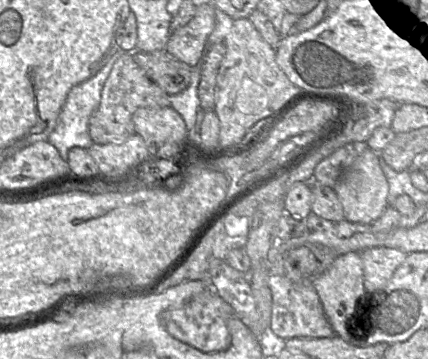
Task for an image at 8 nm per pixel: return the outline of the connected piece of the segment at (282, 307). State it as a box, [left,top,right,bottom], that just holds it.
[268,275,333,338]

